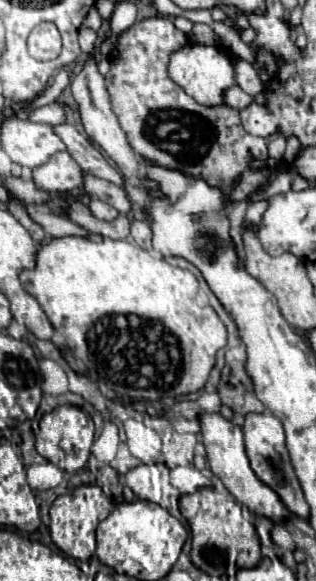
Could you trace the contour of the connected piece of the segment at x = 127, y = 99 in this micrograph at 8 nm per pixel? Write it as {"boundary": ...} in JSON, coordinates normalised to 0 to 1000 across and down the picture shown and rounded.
{"boundary":[[[462,31],[494,38],[430,38],[405,48],[367,72],[348,93],[348,124],[335,127],[335,151],[354,172],[354,189],[373,200],[392,227],[405,231],[411,251],[475,282],[513,286],[532,293],[570,293],[589,303],[639,306],[652,317],[703,327],[715,351],[759,348],[785,341],[810,324],[842,317],[854,293],[848,289],[797,289],[797,275],[848,272],[848,244],[835,238],[785,231],[759,213],[753,189],[696,179],[696,182],[639,182],[608,165],[595,165],[551,138],[532,131],[538,93],[563,90],[576,79],[601,72],[601,65],[563,52],[532,31]]]}

